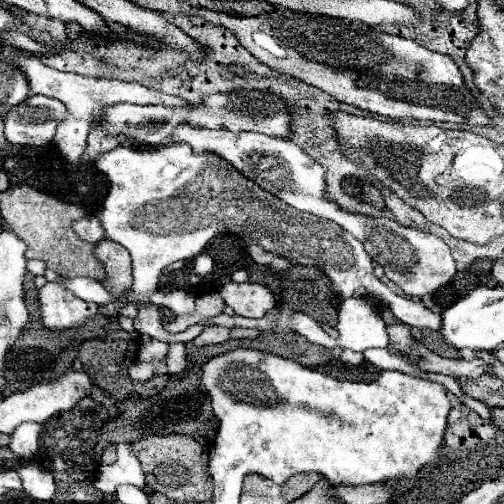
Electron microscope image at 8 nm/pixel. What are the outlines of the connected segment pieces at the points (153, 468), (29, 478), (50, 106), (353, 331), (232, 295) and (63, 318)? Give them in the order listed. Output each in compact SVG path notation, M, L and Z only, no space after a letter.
M168 434L168 436L150 436L132 444L134 456L140 460L146 484L162 492L164 496L176 502L196 502L212 500L212 478L208 472L208 448L196 442L190 436Z
M28 462L26 466L18 468L18 474L22 478L22 484L24 484L24 492L30 496L30 498L36 498L36 500L48 500L54 496L56 492L56 484L54 484L54 476L40 468L38 464L34 462Z
M42 94L28 96L4 116L4 136L12 144L46 146L52 142L66 108L60 100Z
M374 296L348 298L338 312L338 338L346 344L370 344L376 348L388 346L386 326Z
M226 282L220 290L220 296L226 306L230 306L238 316L246 318L264 318L264 314L276 306L270 288L254 282Z
M64 278L56 282L46 282L46 286L38 290L40 320L50 330L72 328L86 322L98 312L96 304L76 298L68 288L62 286L62 282Z

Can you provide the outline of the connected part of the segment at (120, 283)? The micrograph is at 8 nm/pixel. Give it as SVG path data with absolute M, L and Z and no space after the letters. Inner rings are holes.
M102 240L94 248L94 256L104 264L106 270L102 286L112 296L120 296L122 292L126 292L132 284L132 260L128 250L112 240Z

